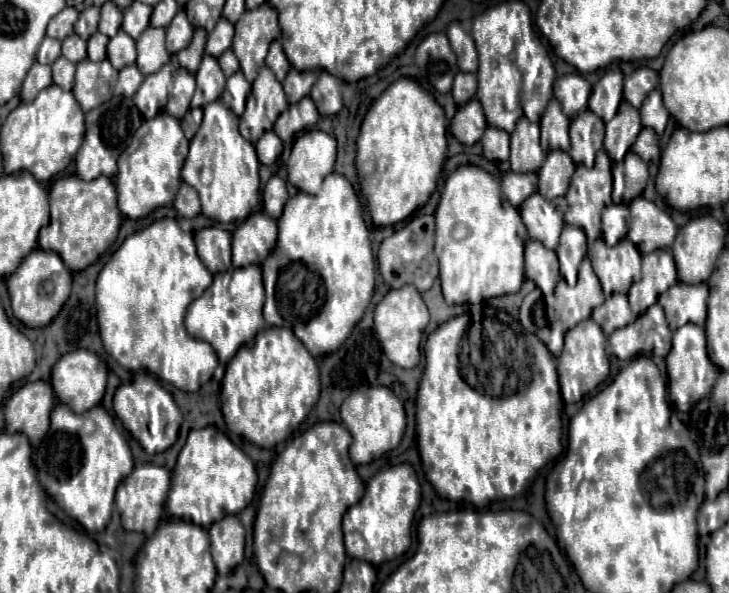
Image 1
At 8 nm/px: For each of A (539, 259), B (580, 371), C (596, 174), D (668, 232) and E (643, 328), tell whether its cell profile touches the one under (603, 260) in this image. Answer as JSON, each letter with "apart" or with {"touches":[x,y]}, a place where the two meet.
{"A":"apart","B":"apart","C":{"touches":[594,240]},"D":{"touches":[635,245]},"E":"apart"}

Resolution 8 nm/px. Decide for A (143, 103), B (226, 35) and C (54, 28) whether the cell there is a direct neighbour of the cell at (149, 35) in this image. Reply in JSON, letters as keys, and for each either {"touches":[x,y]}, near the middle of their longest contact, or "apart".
{"A":{"touches":[159,69]},"B":"apart","C":"apart"}

